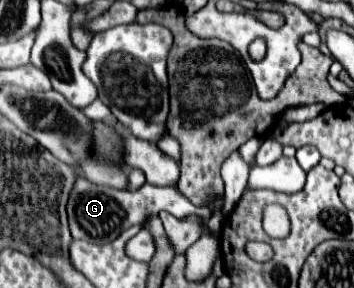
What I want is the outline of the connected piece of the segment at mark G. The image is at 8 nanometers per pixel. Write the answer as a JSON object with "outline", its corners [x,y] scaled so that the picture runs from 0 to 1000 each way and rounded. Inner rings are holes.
{"outline":[[[220,615],[203,656],[203,684],[192,691],[192,767],[198,767],[198,802],[209,830],[294,851],[294,844],[316,844],[345,802],[412,767],[418,747],[452,740],[458,726],[486,740],[492,753],[525,753],[525,747],[554,740],[554,747],[571,747],[576,767],[588,767],[599,747],[582,719],[548,719],[520,677],[508,677],[497,649],[441,656],[435,642],[407,635],[384,663],[333,663],[333,656],[260,642],[249,622]],[[328,781],[333,781],[333,809],[328,809]]]}

